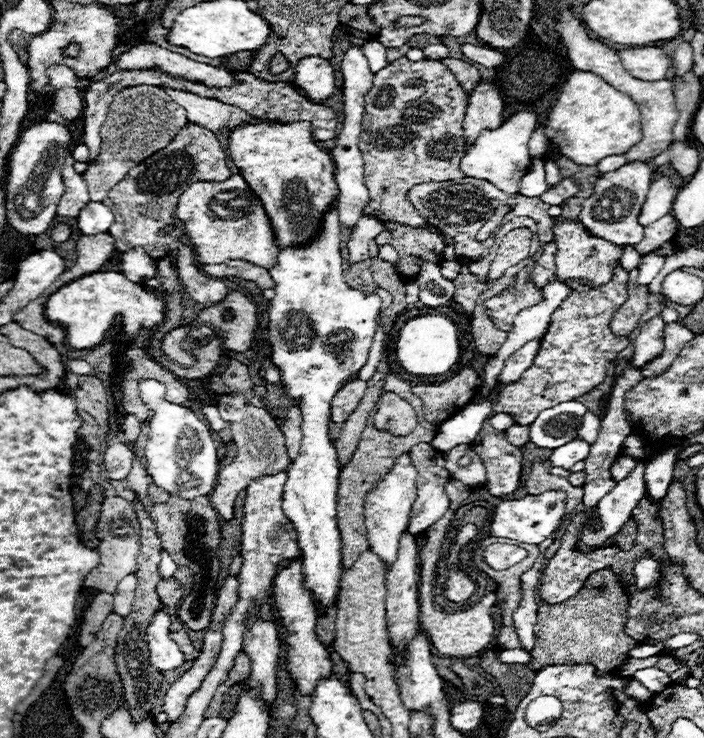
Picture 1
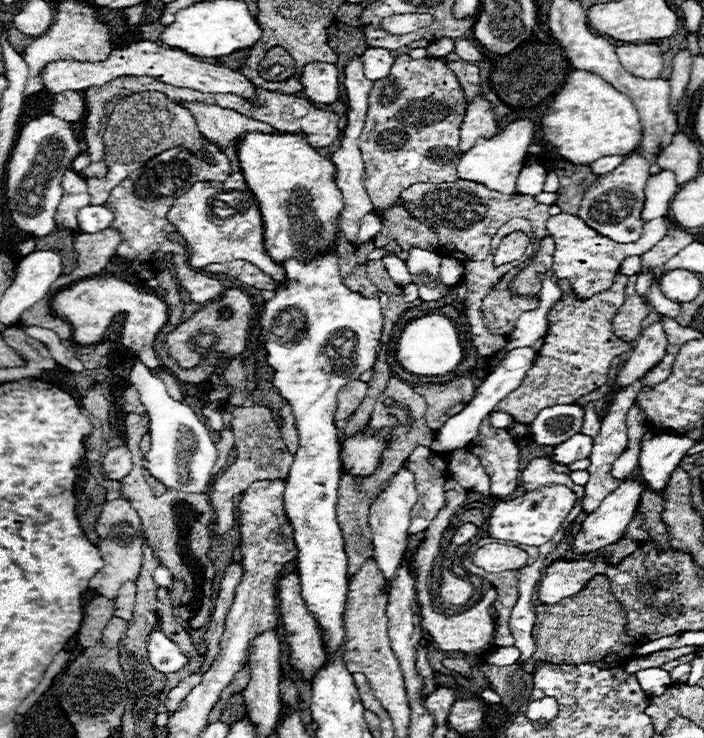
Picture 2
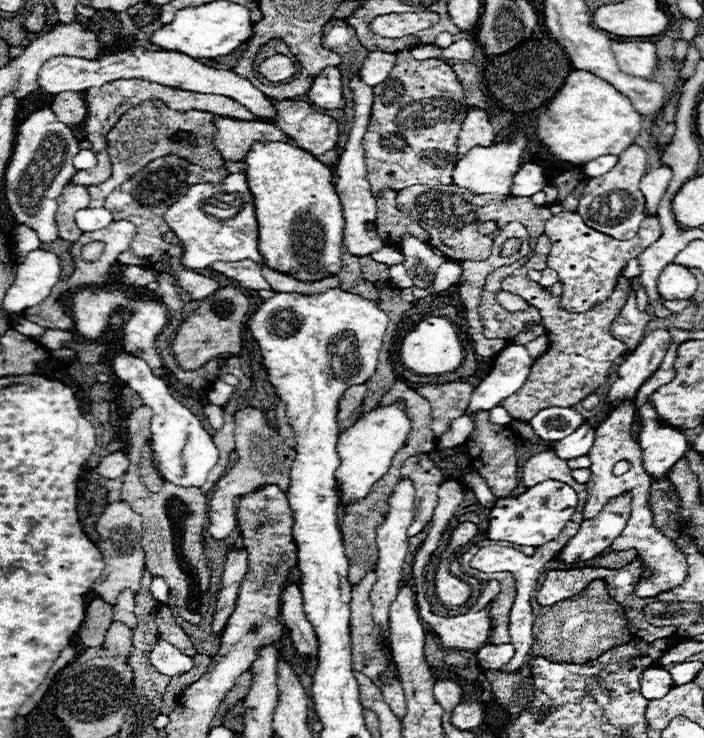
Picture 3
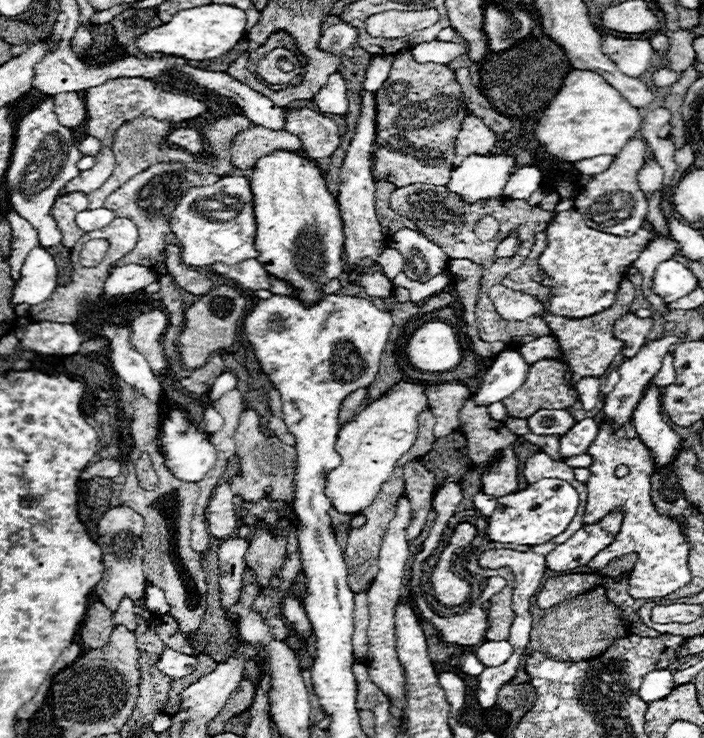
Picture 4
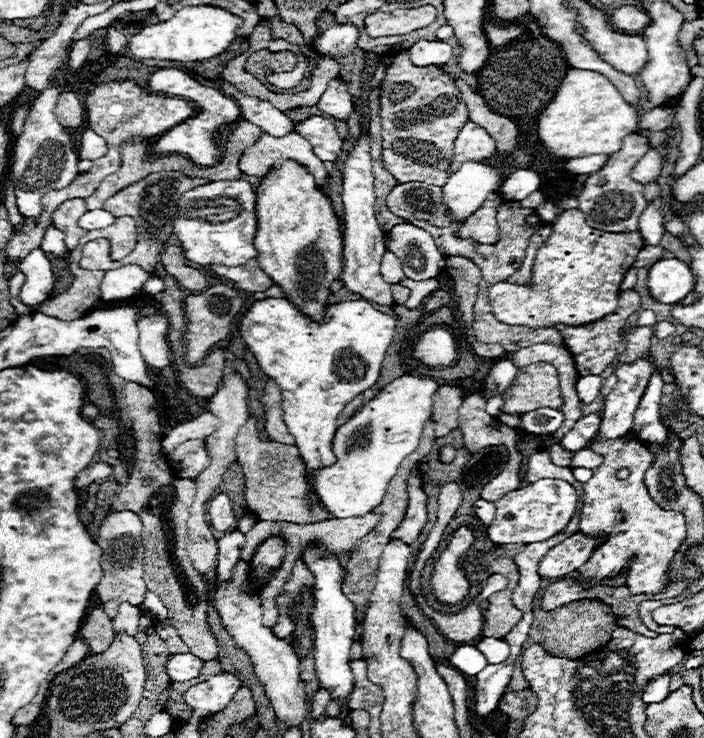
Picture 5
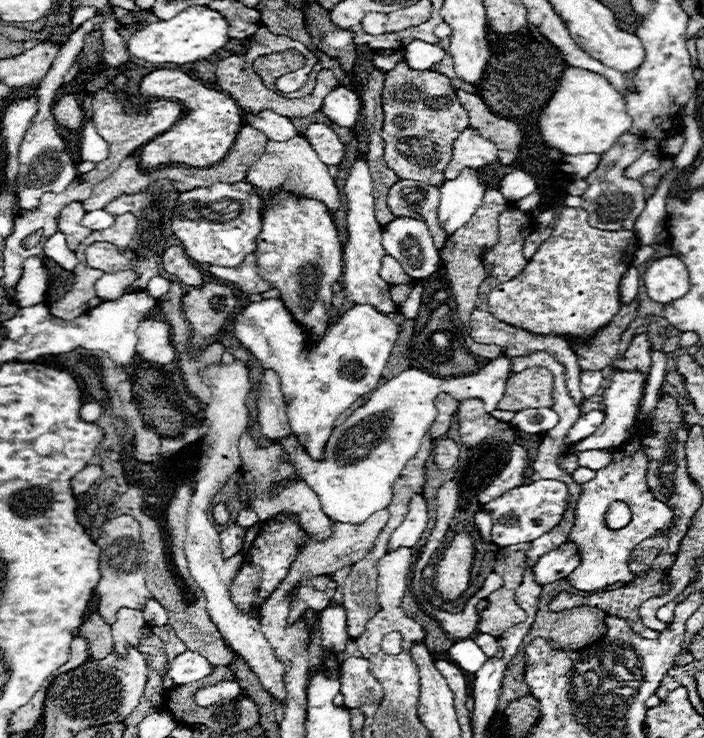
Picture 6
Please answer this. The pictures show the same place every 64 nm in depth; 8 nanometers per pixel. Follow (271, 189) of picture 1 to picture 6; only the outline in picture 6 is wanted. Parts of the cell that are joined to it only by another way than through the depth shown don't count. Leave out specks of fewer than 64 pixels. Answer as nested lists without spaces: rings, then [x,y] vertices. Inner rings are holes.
[[[276,192],[268,206],[262,208],[262,230],[256,238],[256,258],[258,258],[258,272],[264,276],[274,288],[280,290],[280,298],[284,300],[286,308],[294,314],[298,322],[304,324],[308,334],[320,338],[328,326],[330,310],[332,310],[332,284],[342,276],[342,242],[338,238],[338,230],[334,218],[330,216],[328,208],[316,198],[300,198],[288,192]]]

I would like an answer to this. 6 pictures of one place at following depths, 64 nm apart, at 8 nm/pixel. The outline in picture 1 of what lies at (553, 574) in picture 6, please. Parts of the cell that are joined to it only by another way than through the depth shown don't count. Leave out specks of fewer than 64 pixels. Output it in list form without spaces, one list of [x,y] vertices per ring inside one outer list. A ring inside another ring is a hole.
[[[640,460],[636,468],[620,480],[596,506],[594,514],[600,516],[604,530],[602,532],[592,532],[592,528],[584,530],[580,534],[580,544],[598,548],[604,546],[608,538],[618,534],[626,520],[632,516],[632,510],[638,506],[638,502],[646,496],[646,484],[644,484],[644,470],[646,464]]]

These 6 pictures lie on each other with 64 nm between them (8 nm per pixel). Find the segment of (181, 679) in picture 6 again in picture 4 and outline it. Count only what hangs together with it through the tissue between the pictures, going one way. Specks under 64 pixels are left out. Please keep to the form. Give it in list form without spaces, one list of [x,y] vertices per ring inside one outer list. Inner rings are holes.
[[[166,648],[160,656],[158,656],[158,668],[170,676],[172,680],[174,678],[184,678],[188,674],[192,674],[196,670],[196,664],[198,660],[194,656],[188,656],[188,654],[182,654],[182,652],[176,652],[172,648]]]

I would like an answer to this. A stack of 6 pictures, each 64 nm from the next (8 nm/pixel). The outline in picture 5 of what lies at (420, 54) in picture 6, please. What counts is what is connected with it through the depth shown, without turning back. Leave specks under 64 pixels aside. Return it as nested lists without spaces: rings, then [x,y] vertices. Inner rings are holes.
[[[420,40],[420,42],[412,44],[412,48],[408,48],[408,54],[410,54],[412,64],[416,64],[416,66],[430,66],[430,64],[442,66],[454,58],[454,48],[440,40],[436,40],[436,42]]]

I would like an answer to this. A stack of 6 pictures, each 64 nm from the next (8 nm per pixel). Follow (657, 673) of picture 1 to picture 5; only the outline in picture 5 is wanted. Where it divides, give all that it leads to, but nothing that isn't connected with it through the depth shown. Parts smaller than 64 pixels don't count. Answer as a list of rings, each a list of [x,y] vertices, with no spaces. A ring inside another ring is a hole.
[[[666,672],[664,676],[658,676],[658,678],[648,680],[648,684],[644,686],[644,692],[642,692],[642,700],[644,700],[646,704],[662,702],[662,700],[670,694],[668,686],[670,686],[670,678],[672,678],[672,676],[674,676],[672,672]]]

